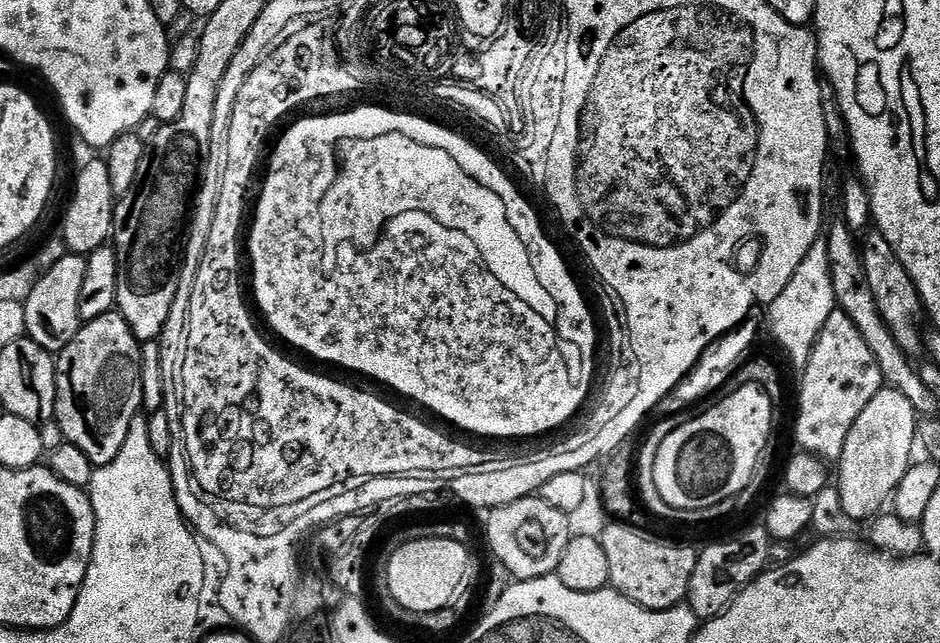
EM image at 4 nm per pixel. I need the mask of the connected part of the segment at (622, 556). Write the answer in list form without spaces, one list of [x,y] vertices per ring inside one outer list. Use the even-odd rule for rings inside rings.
[[[608,522],[598,539],[602,550],[606,550],[606,563],[610,565],[609,585],[621,592],[630,602],[651,612],[661,612],[677,608],[688,599],[690,578],[694,574],[697,549],[675,544],[672,540],[659,540],[639,532],[628,522]]]

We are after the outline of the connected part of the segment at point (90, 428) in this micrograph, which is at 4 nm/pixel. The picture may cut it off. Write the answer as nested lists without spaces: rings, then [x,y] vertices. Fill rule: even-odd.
[[[113,310],[102,314],[98,318],[87,321],[77,332],[76,337],[70,341],[61,352],[55,357],[56,362],[56,414],[55,421],[59,424],[65,441],[74,446],[78,446],[78,450],[82,450],[82,454],[90,460],[93,466],[108,464],[116,455],[122,446],[122,442],[126,442],[126,434],[130,430],[132,420],[141,411],[140,409],[140,348],[141,341],[134,338],[134,334],[130,330],[130,326],[122,319],[119,311]]]

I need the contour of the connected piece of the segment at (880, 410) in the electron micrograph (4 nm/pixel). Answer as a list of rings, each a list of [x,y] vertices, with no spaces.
[[[884,386],[856,418],[837,463],[836,487],[842,508],[856,522],[870,520],[891,499],[910,469],[911,450],[917,438],[918,414],[900,391]]]

